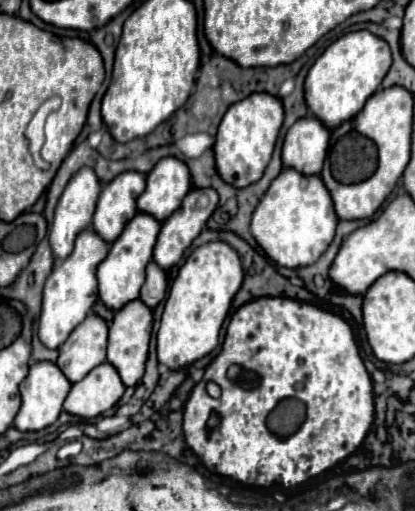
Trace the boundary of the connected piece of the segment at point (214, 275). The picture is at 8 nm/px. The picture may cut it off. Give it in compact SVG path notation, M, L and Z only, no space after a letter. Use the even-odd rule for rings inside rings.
M210 241L196 247L180 267L172 281L170 295L164 305L158 341L158 361L170 369L180 369L208 355L218 345L220 327L228 315L230 301L244 279L242 261L236 249L224 241Z

